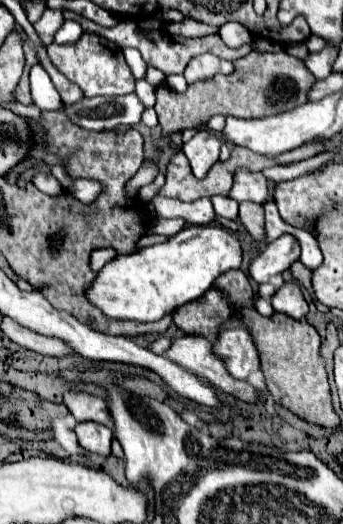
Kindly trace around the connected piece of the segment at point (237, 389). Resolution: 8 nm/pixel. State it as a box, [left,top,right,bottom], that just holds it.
[166,336,258,402]

